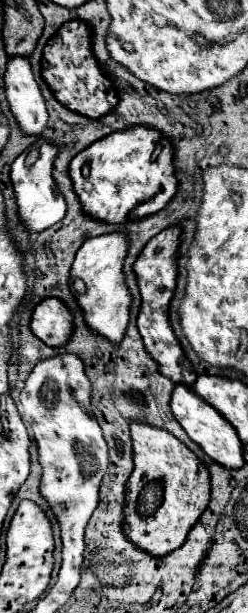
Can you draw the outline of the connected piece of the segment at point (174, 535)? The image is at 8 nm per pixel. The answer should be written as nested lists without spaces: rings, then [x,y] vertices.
[[[130,423],[134,441],[134,469],[126,483],[122,531],[130,543],[152,557],[164,557],[188,537],[188,531],[200,519],[210,501],[210,475],[196,455],[178,439],[158,431],[158,427],[142,427]]]

